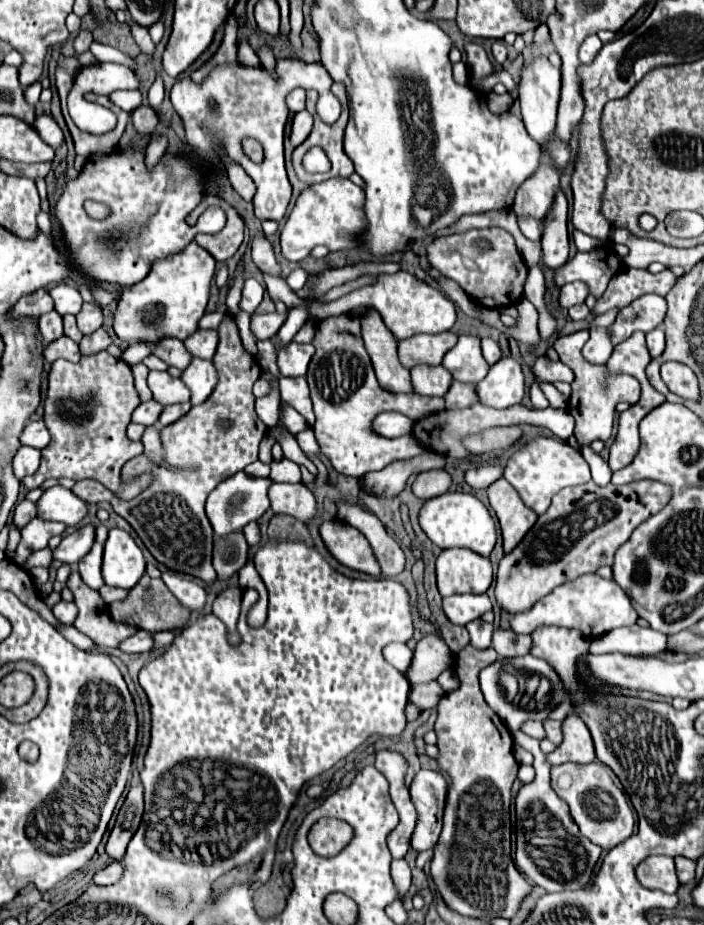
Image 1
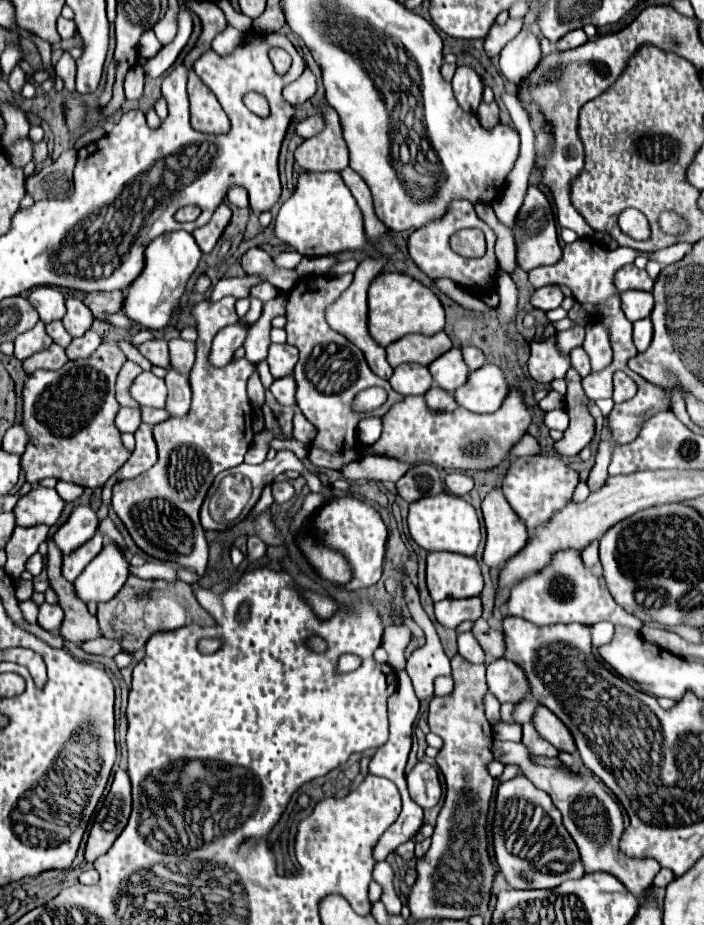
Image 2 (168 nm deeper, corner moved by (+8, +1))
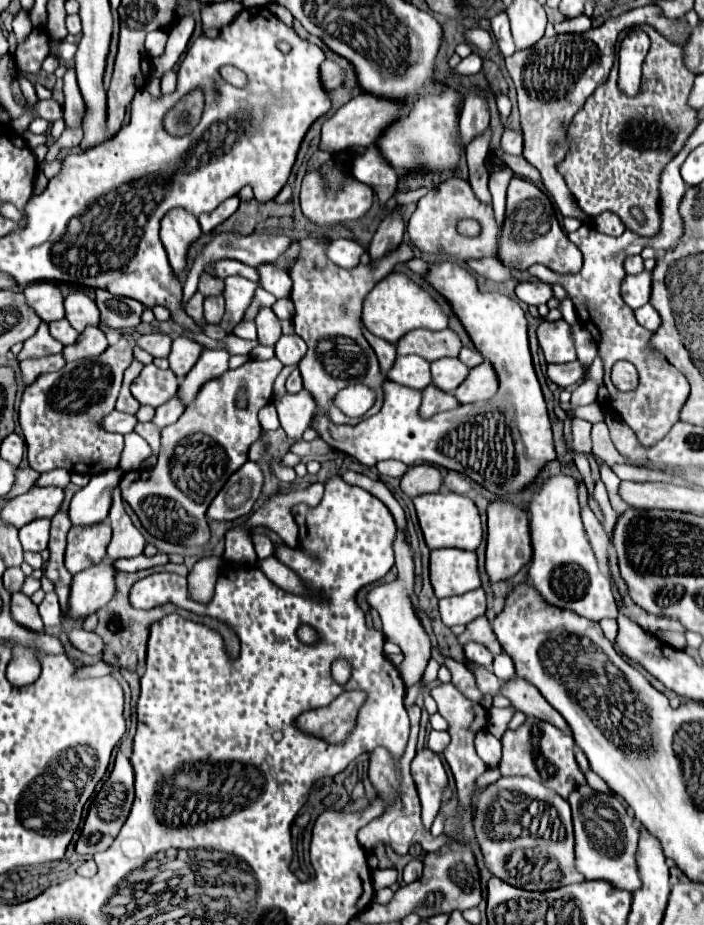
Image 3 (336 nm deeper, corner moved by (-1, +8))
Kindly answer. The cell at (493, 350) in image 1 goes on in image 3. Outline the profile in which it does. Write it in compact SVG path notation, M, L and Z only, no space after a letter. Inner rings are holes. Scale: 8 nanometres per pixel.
M466 347L460 351L458 359L460 359L466 367L476 367L476 365L480 365L480 363L484 361L484 357L480 357L480 353L476 353L474 349L466 349Z

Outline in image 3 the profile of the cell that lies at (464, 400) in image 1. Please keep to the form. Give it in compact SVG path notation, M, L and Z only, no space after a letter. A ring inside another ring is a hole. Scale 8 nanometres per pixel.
M428 385L424 391L422 391L422 405L418 409L420 417L428 419L432 417L434 413L440 413L440 411L450 411L450 409L456 409L458 407L458 401L452 397L452 393L442 393L440 389L436 389L434 385Z

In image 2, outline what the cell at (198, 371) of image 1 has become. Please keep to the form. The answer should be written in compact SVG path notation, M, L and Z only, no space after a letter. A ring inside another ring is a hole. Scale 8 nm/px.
M169 370L165 376L167 388L169 388L169 398L167 398L167 410L171 412L171 416L183 416L189 412L191 406L191 384L189 384L189 376L181 374L177 370Z

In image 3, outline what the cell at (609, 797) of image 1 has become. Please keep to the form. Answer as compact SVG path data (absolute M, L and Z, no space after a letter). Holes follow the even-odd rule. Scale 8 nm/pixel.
M584 785L570 793L568 803L572 807L574 819L574 855L578 873L582 873L586 881L606 881L616 889L640 889L642 883L634 861L640 836L639 826L634 817L626 813L622 801L616 795L600 793Z

